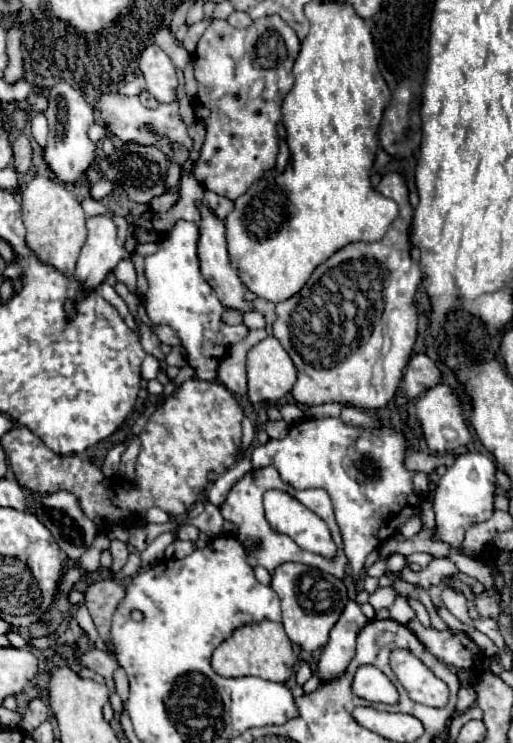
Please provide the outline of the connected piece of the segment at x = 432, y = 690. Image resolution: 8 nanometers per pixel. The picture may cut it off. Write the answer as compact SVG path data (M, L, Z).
M395 653L391 657L391 669L399 683L405 687L407 695L421 705L445 707L449 699L449 689L435 673L413 653Z

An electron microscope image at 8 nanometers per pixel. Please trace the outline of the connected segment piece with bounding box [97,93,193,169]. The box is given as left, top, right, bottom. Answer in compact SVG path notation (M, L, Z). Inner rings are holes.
M105 93L97 101L97 109L101 113L101 121L105 127L119 137L123 143L141 143L157 147L167 155L167 159L183 169L189 159L189 151L193 147L193 139L189 137L189 125L179 115L179 103L159 105L157 109L147 109L141 105L139 97L123 97L119 93Z

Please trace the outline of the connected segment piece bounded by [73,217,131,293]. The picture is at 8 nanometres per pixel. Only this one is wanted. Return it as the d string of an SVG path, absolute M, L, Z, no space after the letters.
M107 217L87 221L87 241L81 249L73 279L89 293L97 289L121 259L131 257L124 246L117 245L117 227Z

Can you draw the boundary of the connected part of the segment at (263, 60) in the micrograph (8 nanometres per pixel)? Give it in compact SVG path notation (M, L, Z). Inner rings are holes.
M279 15L257 19L247 29L235 29L223 19L213 19L213 23L205 29L193 53L195 79L199 83L199 93L193 99L193 107L197 121L203 121L207 127L205 145L195 169L195 177L203 187L235 201L251 187L255 179L263 177L267 169L275 167L275 157L279 151L277 123L281 121L283 99L293 87L293 65L297 55L299 39Z

